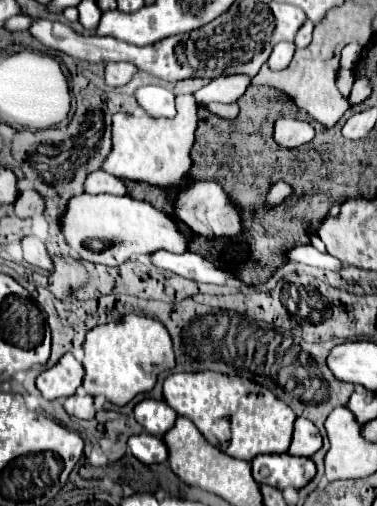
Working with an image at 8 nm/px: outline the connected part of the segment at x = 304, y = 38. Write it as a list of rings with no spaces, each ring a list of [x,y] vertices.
[[[307,20],[307,22],[299,28],[299,32],[297,32],[297,36],[295,36],[295,46],[297,46],[297,48],[307,48],[307,46],[311,44],[311,32],[313,32],[313,22]]]

